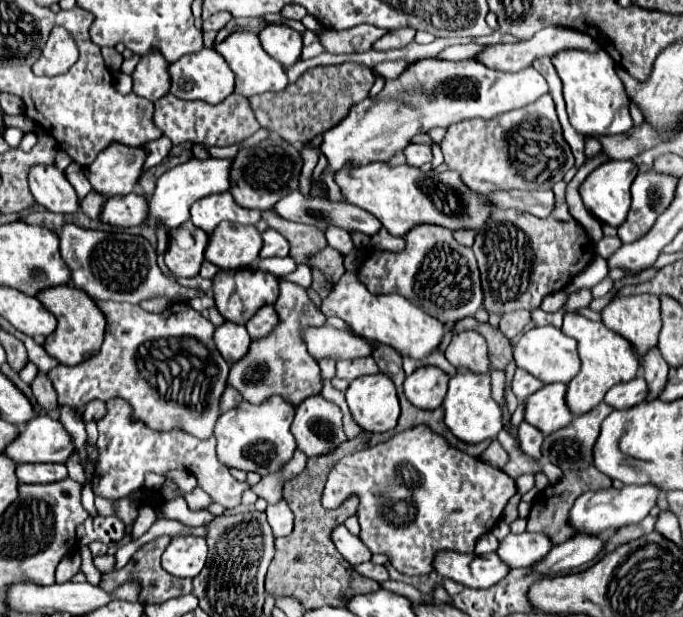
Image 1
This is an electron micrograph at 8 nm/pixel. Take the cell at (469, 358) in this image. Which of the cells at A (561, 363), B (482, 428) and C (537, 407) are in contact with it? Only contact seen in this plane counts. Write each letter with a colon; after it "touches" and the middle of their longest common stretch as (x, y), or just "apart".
A: apart
B: touches (472, 371)
C: apart

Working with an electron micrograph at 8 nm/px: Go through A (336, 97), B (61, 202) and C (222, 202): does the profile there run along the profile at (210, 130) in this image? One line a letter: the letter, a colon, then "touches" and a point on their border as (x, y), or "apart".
A: touches (254, 112)
B: apart
C: apart

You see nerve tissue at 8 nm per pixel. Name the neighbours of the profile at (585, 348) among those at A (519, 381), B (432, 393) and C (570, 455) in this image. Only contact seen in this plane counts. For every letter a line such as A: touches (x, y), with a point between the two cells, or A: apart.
A: apart
B: apart
C: touches (589, 410)

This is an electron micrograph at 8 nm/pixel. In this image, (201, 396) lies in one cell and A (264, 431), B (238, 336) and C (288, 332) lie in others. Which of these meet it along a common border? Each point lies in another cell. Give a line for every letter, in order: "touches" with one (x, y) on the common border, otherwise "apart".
A: touches (215, 424)
B: touches (218, 349)
C: touches (228, 372)

